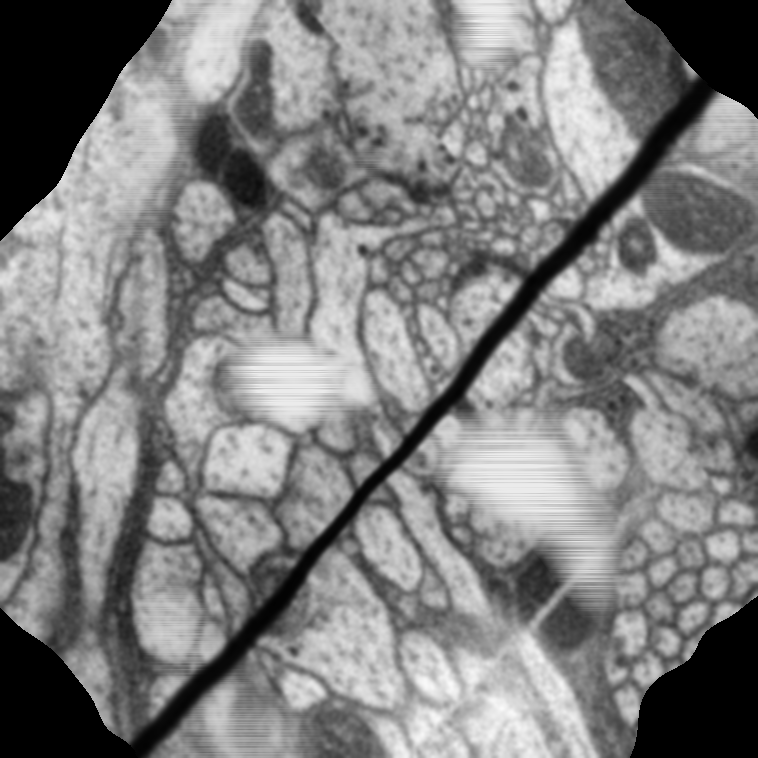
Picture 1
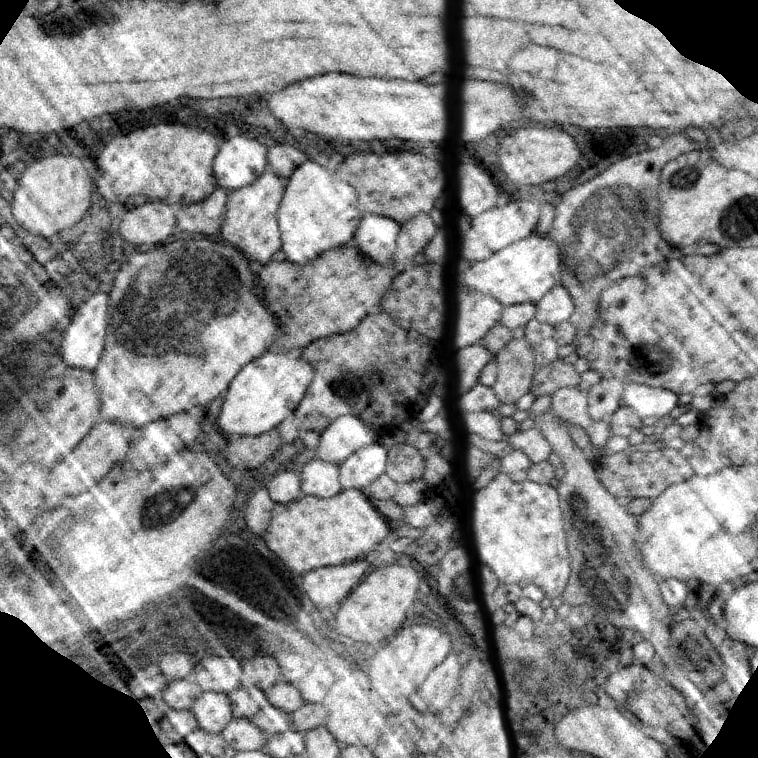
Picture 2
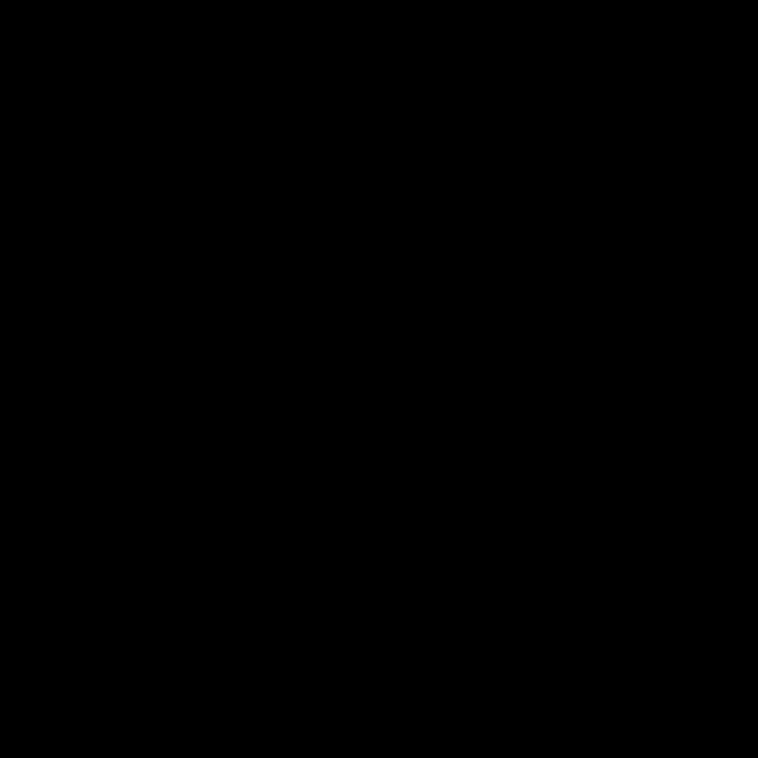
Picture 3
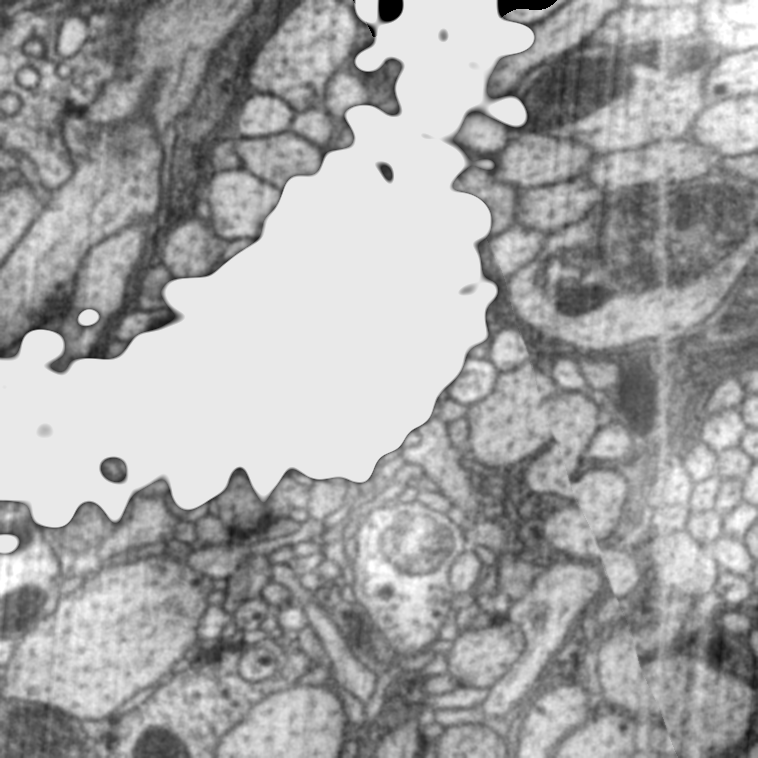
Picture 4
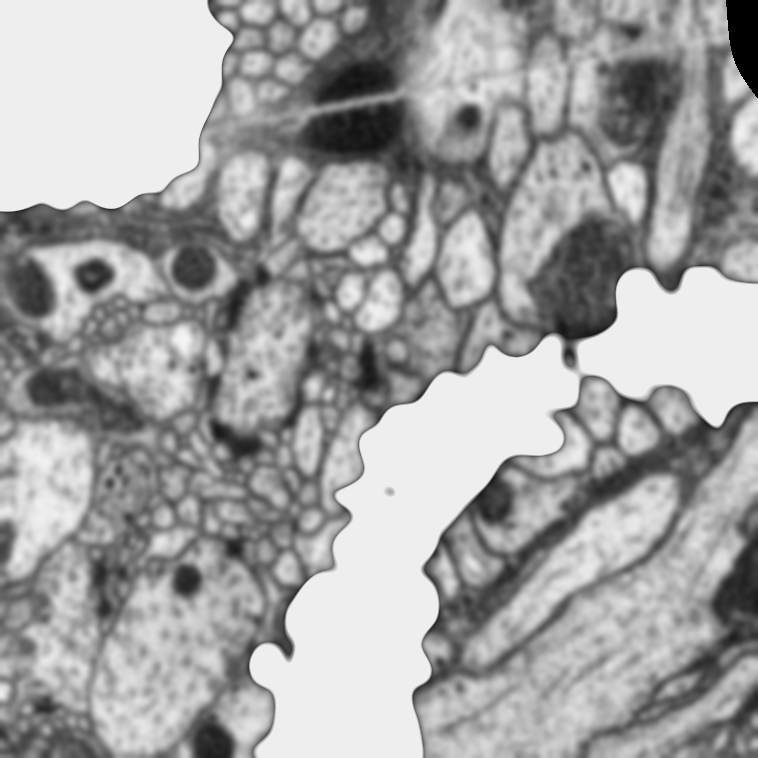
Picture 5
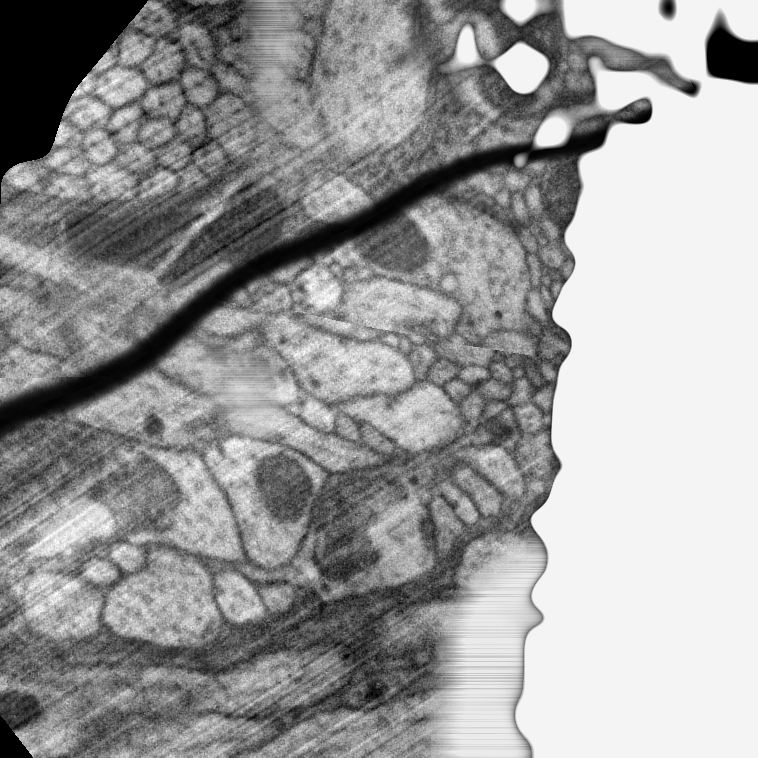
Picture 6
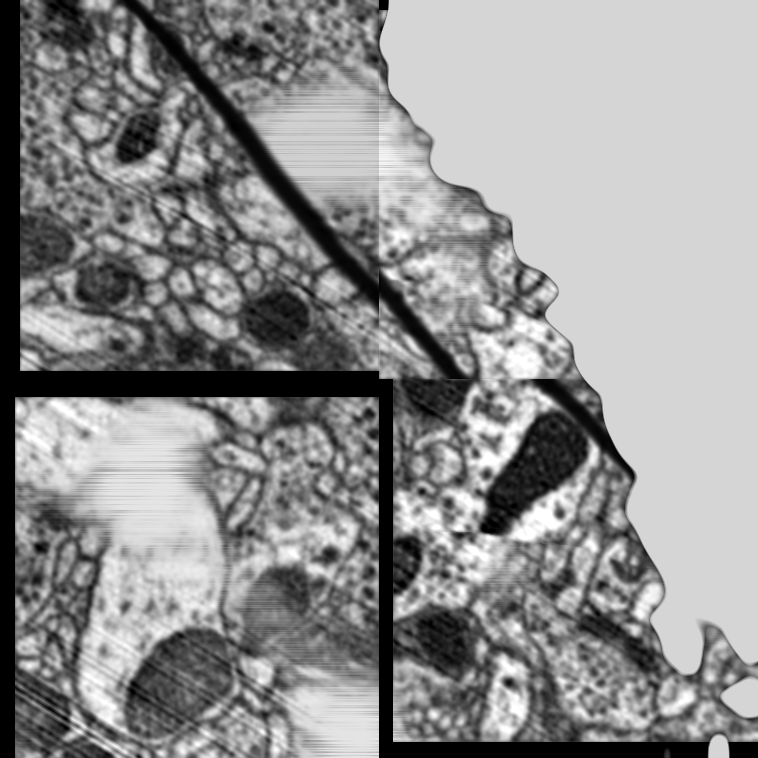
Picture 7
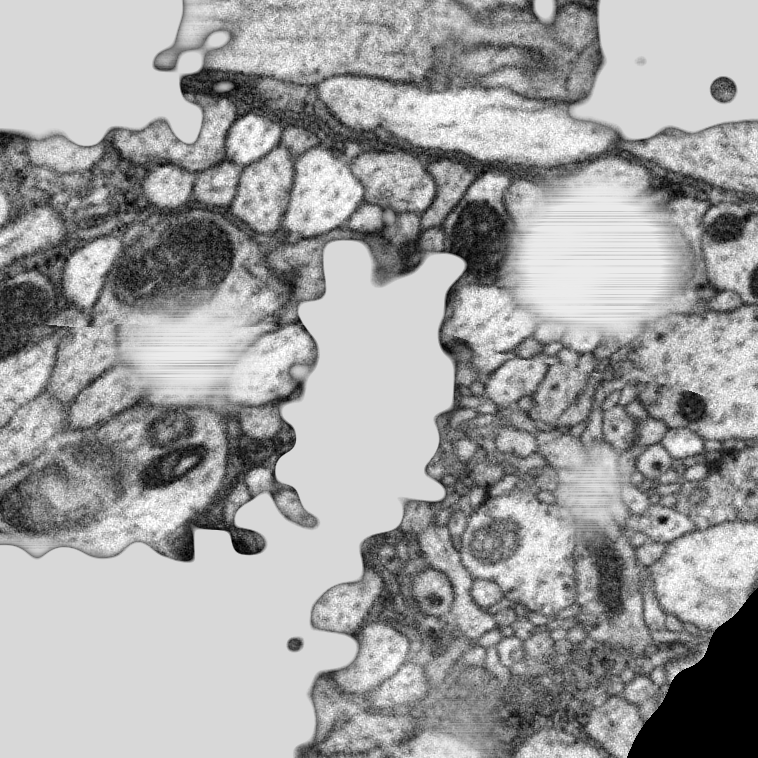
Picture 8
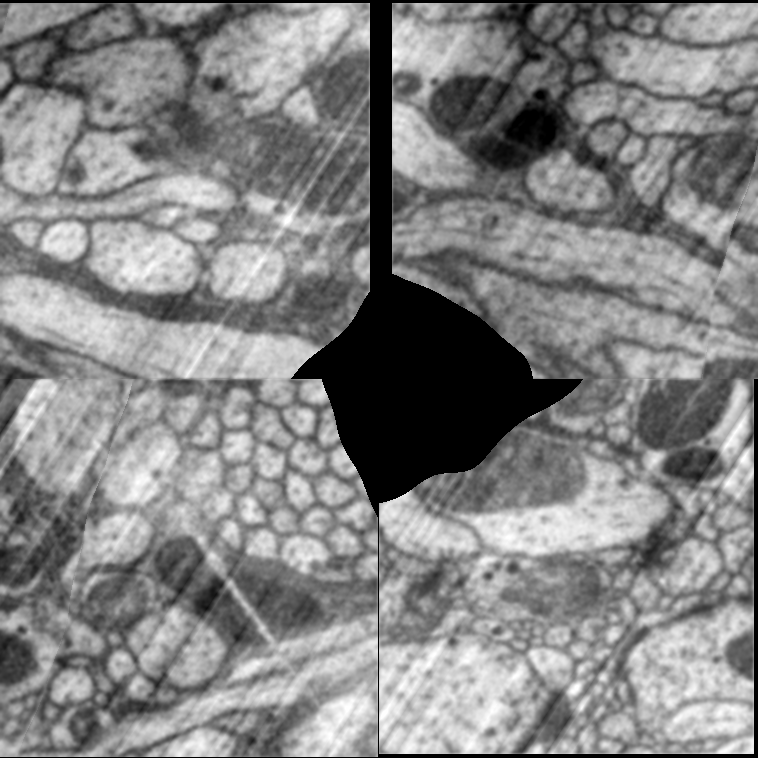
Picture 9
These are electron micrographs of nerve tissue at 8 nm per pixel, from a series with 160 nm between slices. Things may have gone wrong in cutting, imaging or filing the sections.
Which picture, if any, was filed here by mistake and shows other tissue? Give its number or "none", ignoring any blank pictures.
7

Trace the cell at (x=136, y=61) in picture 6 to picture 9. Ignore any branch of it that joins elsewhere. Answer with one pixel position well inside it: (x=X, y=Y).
(x=302, y=420)

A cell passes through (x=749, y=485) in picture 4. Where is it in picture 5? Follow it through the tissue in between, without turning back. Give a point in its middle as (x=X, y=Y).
(x=259, y=11)

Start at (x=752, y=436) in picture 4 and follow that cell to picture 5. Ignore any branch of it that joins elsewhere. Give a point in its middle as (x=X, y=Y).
(x=294, y=7)

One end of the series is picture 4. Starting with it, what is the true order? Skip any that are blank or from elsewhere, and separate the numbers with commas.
4, 8, 2, 5, 1, 9, 6

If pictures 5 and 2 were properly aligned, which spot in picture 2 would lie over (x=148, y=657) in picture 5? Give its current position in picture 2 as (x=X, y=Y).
(x=721, y=332)

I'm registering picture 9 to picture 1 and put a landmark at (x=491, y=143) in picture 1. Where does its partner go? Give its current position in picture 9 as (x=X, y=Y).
(x=538, y=618)

